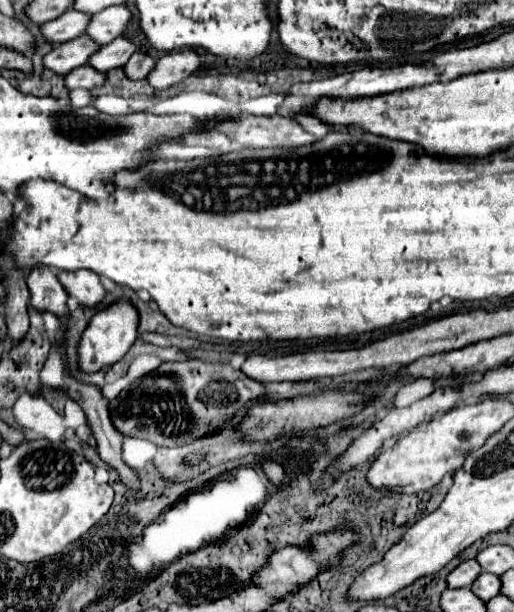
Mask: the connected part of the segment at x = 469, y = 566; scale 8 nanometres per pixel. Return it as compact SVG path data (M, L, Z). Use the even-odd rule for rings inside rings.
M467 559L463 561L455 571L451 571L447 575L447 583L451 589L457 589L457 587L471 587L473 581L479 577L481 573L481 565L475 561L475 559Z

